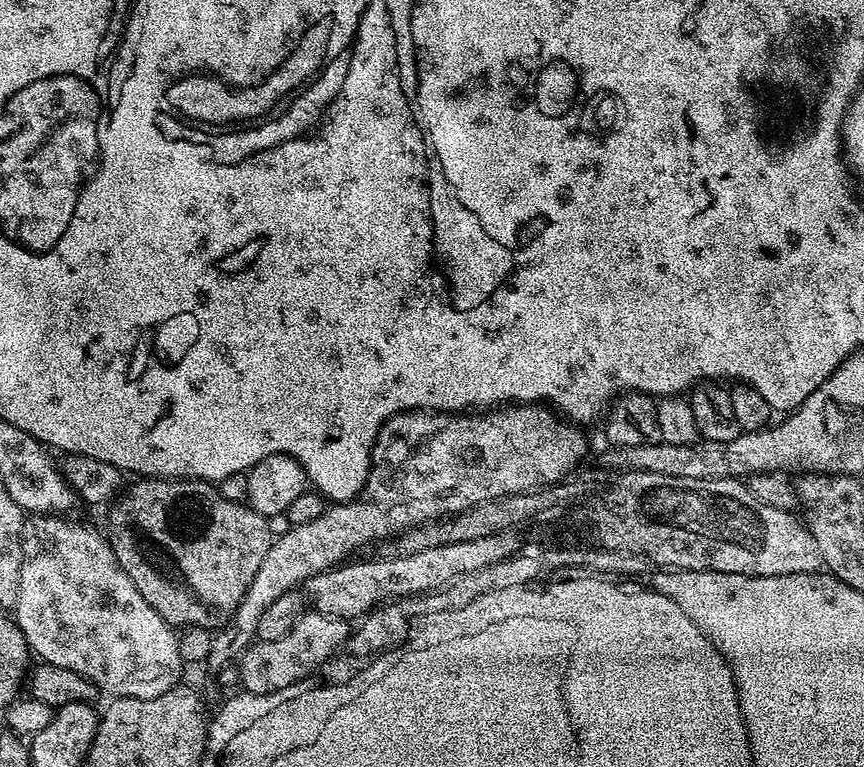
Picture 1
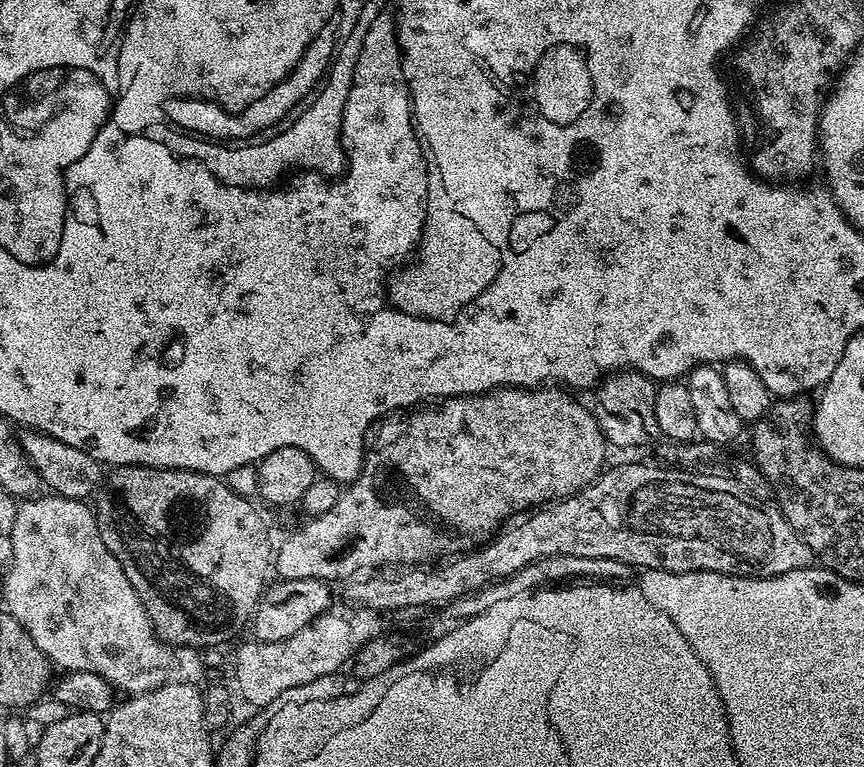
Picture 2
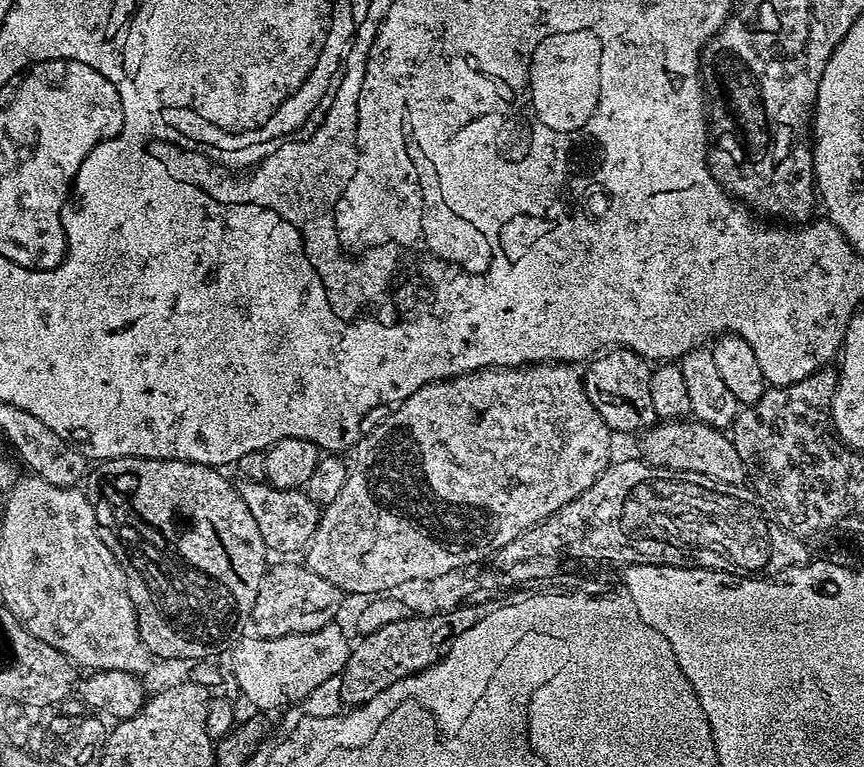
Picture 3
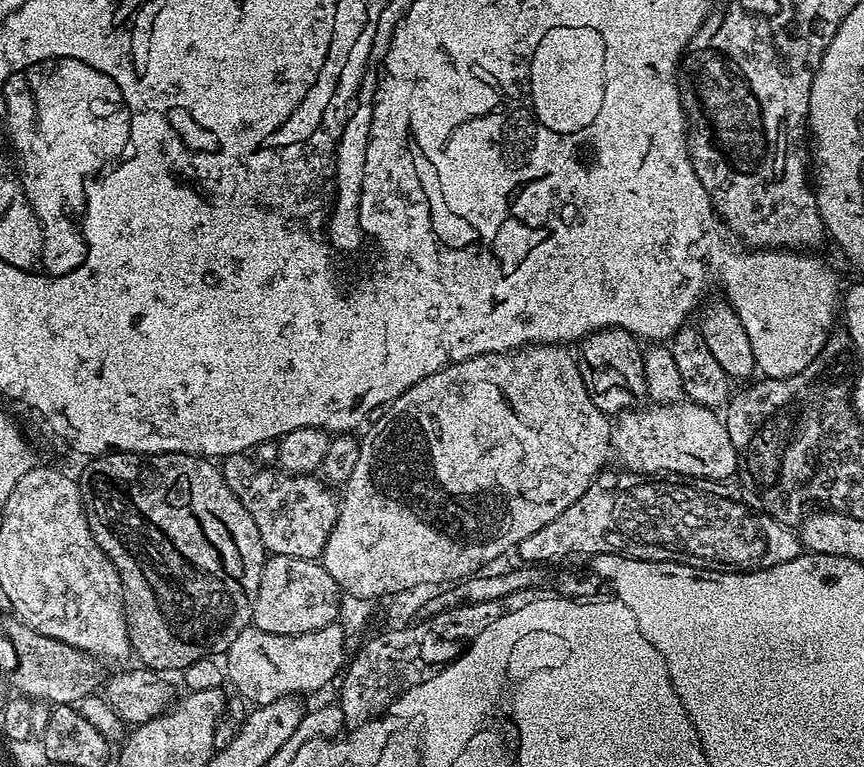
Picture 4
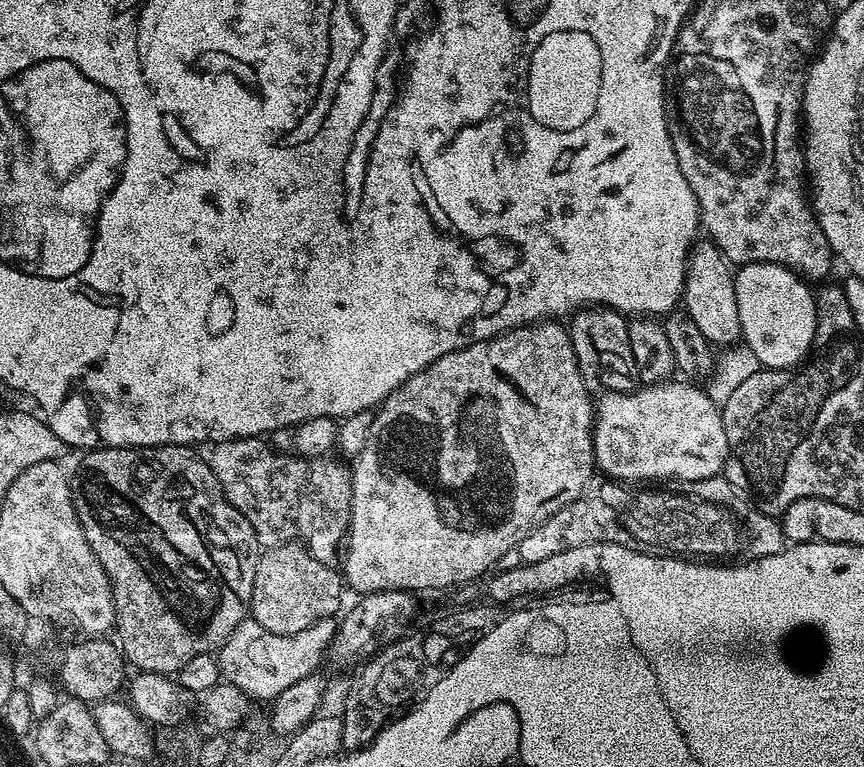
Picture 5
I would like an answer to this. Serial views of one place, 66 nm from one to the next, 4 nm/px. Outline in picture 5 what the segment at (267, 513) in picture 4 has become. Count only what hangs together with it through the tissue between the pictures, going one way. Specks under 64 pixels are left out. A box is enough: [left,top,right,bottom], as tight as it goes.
[206,436,352,565]

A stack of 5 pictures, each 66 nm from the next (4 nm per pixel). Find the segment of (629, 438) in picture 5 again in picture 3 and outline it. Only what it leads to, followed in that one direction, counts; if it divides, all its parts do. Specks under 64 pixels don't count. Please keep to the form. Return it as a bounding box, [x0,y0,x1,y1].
[642,418,745,486]

